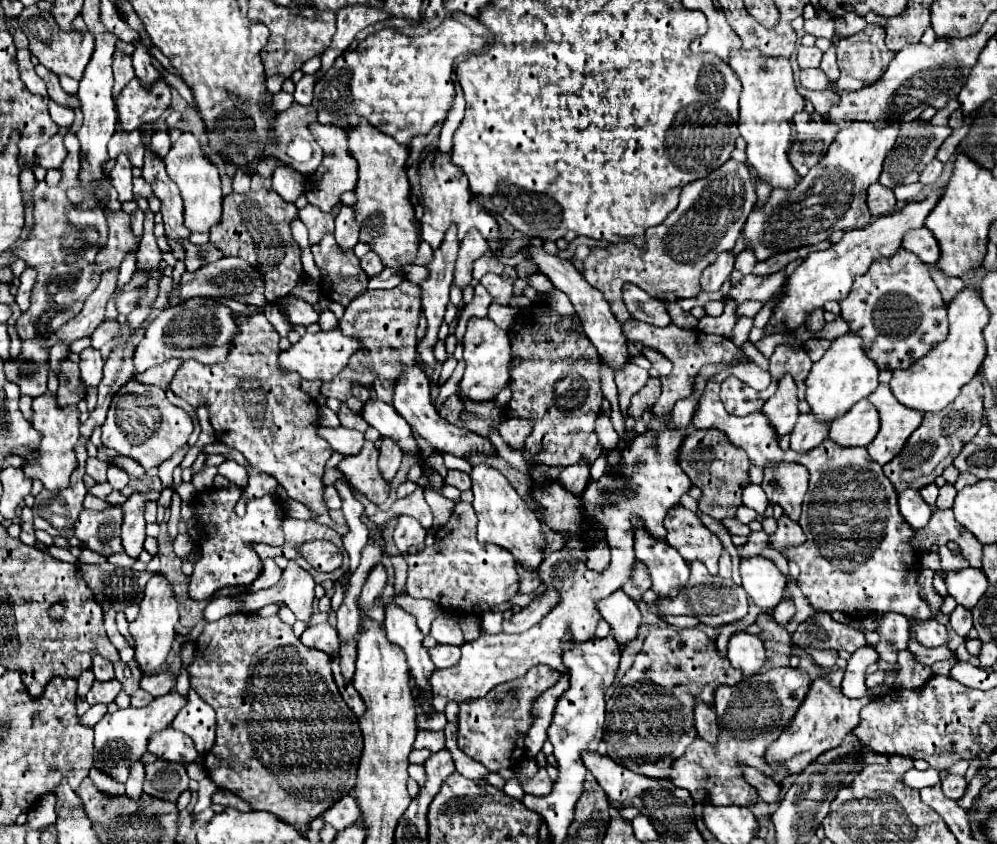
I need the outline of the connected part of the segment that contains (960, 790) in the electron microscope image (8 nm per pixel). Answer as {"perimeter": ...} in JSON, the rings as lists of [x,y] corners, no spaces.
{"perimeter":[[[947,774],[943,780],[943,794],[951,800],[959,800],[963,794],[965,794],[965,788],[967,788],[967,782],[963,776],[955,776],[955,774]]]}

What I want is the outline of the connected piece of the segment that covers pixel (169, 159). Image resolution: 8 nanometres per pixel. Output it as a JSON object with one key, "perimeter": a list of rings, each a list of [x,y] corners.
{"perimeter":[[[181,134],[163,158],[169,178],[179,186],[185,204],[185,228],[191,232],[209,232],[221,220],[221,180],[213,164],[207,162],[197,138],[193,134]]]}

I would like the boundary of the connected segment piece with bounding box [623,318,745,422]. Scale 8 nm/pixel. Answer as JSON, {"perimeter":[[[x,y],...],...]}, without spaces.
{"perimeter":[[[629,318],[627,322],[623,322],[623,334],[631,340],[631,342],[641,342],[643,348],[651,348],[651,350],[659,350],[667,360],[673,362],[673,370],[669,376],[661,376],[661,384],[663,384],[663,392],[657,398],[653,412],[657,418],[665,420],[669,418],[669,412],[673,408],[673,404],[681,398],[689,398],[689,394],[693,392],[693,378],[699,372],[699,368],[703,364],[711,364],[711,362],[731,362],[737,358],[745,358],[745,354],[725,336],[713,336],[713,334],[705,334],[701,330],[689,330],[689,328],[679,328],[673,322],[669,326],[653,326],[647,322],[639,322]]]}

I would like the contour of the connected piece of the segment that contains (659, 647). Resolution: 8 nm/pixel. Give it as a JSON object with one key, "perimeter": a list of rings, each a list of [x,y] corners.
{"perimeter":[[[657,626],[649,632],[643,642],[641,652],[635,656],[633,666],[621,678],[621,686],[615,696],[607,698],[607,720],[603,730],[603,742],[607,744],[607,754],[621,766],[629,768],[635,774],[651,778],[669,778],[669,762],[681,756],[687,746],[693,742],[697,730],[693,726],[693,694],[713,706],[713,690],[719,684],[737,684],[743,680],[743,674],[731,668],[729,660],[719,654],[715,640],[711,640],[703,630],[675,630],[671,626]]]}

